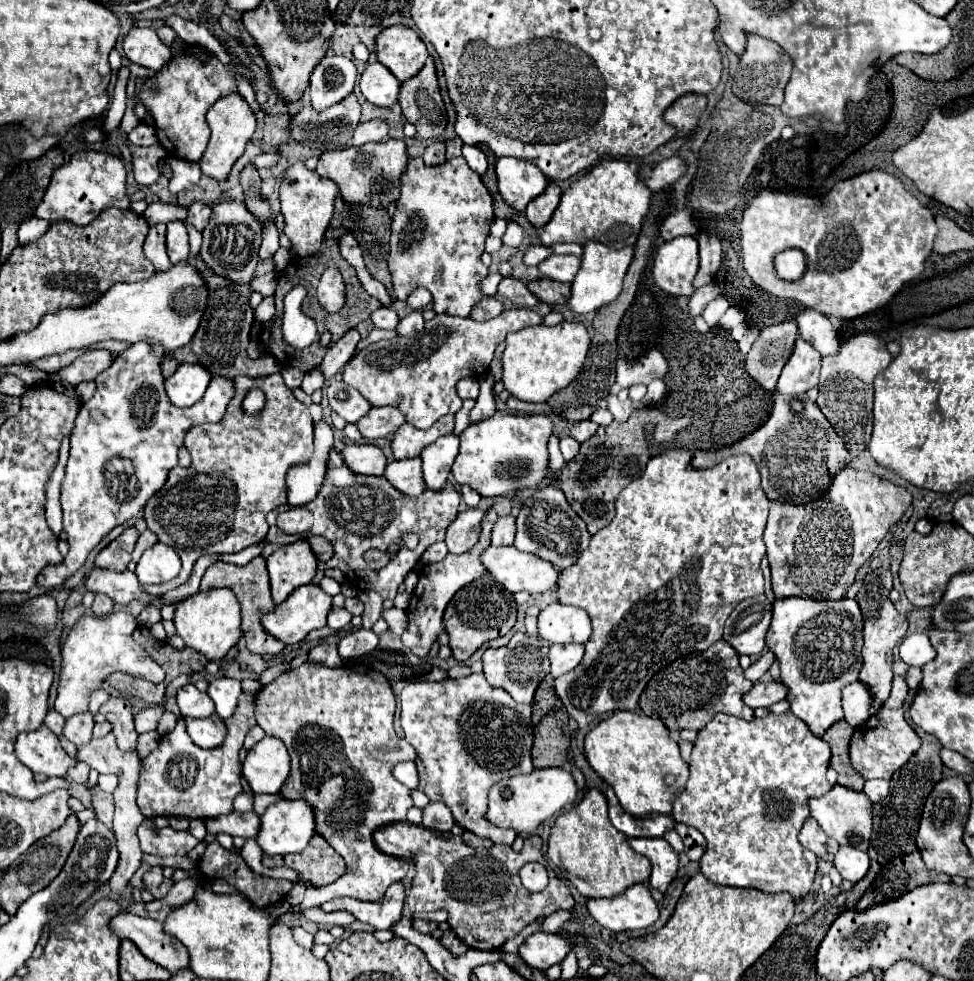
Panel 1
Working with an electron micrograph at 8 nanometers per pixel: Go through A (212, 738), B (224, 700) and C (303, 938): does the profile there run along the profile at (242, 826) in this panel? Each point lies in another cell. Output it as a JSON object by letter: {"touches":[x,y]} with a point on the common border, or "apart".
{"A":"apart","B":"apart","C":"apart"}

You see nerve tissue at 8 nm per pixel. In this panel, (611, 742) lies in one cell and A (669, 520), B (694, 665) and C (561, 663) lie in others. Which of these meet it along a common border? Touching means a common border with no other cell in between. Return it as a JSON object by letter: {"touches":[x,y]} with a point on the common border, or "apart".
{"A":{"touches":[625,709]},"B":{"touches":[658,719]},"C":"apart"}

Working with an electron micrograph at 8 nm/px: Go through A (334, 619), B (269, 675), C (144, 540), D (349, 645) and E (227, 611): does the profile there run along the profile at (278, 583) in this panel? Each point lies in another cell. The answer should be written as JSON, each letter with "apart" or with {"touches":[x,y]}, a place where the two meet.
{"A":"apart","B":"apart","C":"apart","D":"apart","E":"apart"}

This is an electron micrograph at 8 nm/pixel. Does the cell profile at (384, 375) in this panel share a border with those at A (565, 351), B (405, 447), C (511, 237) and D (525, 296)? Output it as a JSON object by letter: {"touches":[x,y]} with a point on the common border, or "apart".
{"A":{"touches":[522,329]},"B":{"touches":[432,424]},"C":"apart","D":{"touches":[522,306]}}

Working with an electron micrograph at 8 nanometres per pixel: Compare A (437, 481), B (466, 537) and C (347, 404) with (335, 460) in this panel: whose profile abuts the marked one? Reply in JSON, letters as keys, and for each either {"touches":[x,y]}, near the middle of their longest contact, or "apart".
{"A":{"touches":[436,490]},"B":{"touches":[449,525]},"C":"apart"}

